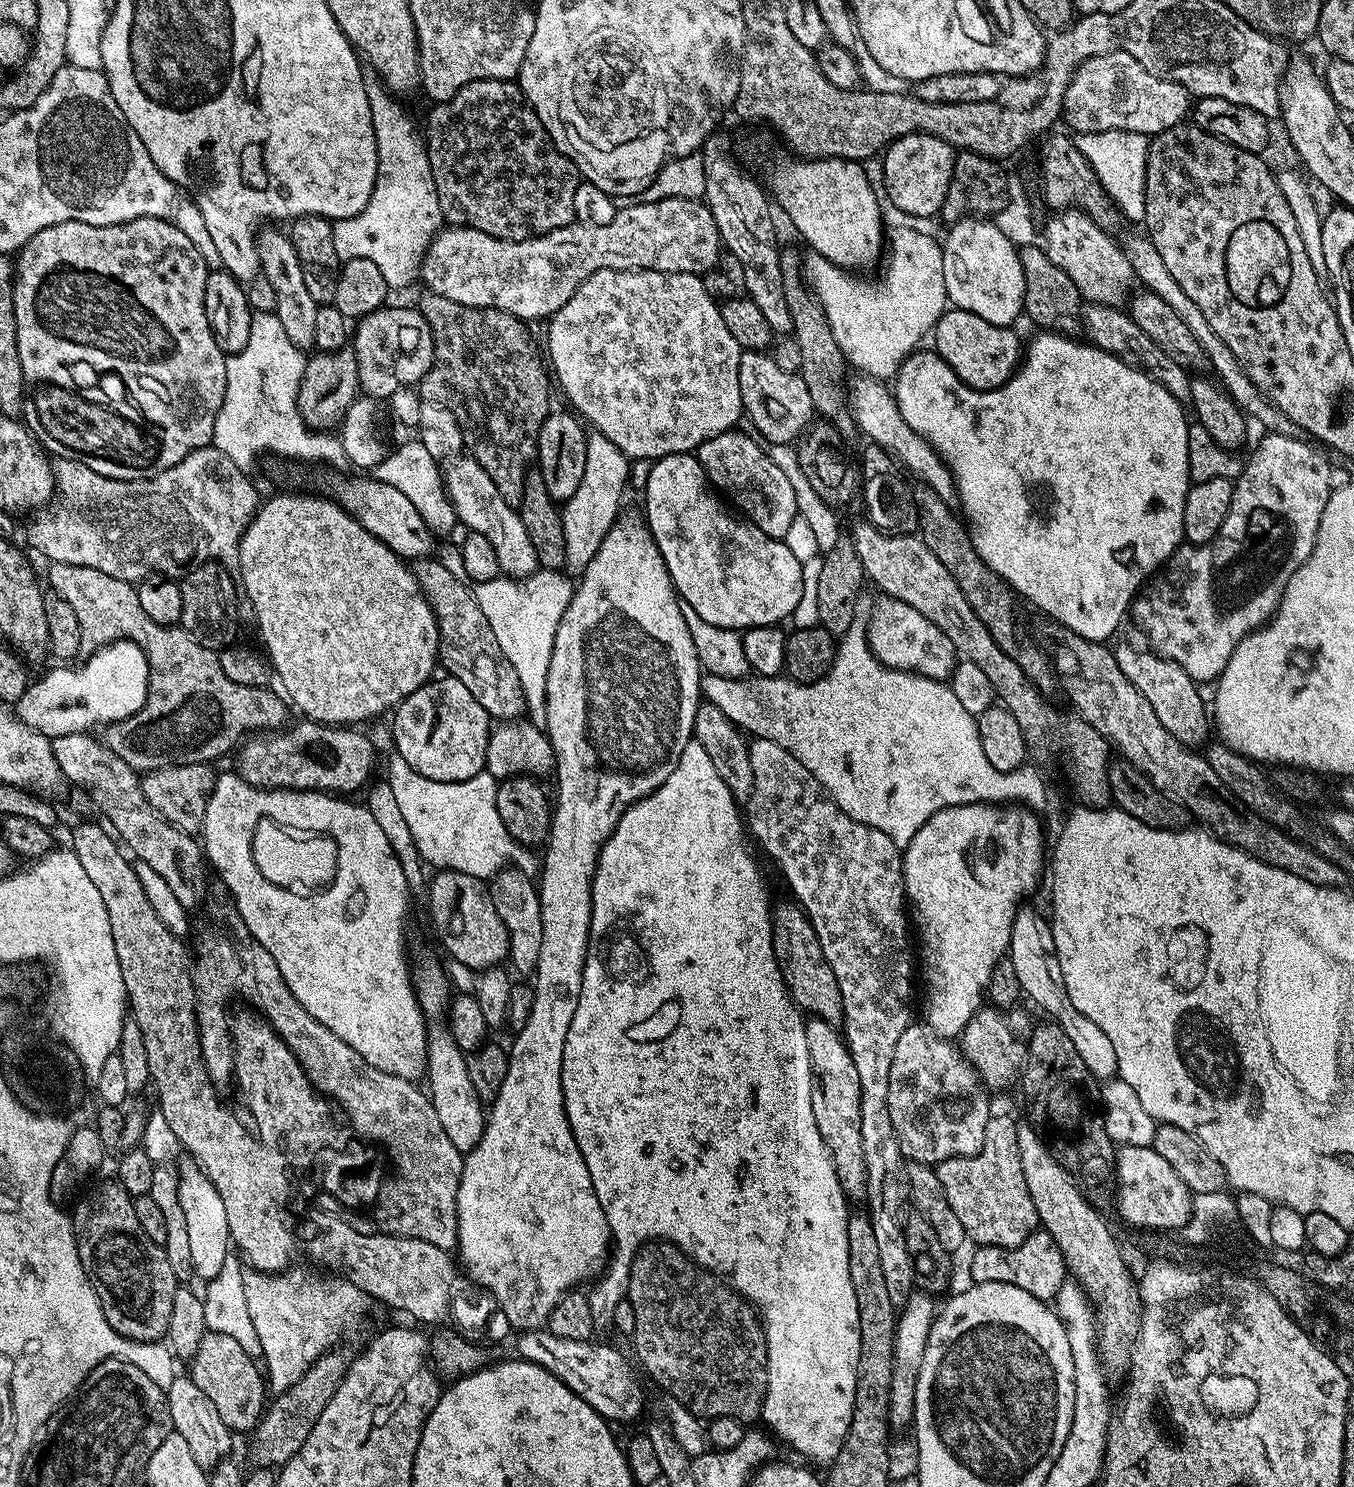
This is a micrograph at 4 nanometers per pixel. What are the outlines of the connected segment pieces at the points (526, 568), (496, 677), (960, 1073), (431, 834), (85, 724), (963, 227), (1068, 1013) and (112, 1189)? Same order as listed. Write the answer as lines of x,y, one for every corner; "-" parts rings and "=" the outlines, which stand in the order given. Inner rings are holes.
460,458
453,464
456,465
446,472
446,491
456,511
457,521
465,523
470,532
482,534
486,542
494,546
494,554
498,554
498,566
503,575
509,578
537,575
534,542
530,542
530,534
526,534
526,526
522,526
519,511
510,507
502,494
498,494
498,486
490,482
490,474
482,470
479,462
471,458
=
417,559
414,571
422,594
436,616
436,625
440,631
438,660
443,671
462,682
462,686
466,686
466,690
478,698
489,717
496,719
497,716
500,722
511,722
523,717
526,705
522,682
514,666
510,666
510,658
502,654
502,646
498,646
498,638
494,638
494,630
490,630
490,622
473,598
471,587
455,571
452,573
446,565
432,559
=
913,1022
906,1030
902,1030
902,1038
898,1038
898,1046
894,1046
894,1058
890,1062
890,1094
888,1105
890,1106
890,1122
894,1122
896,1137
900,1139
900,1150
908,1160
917,1160
920,1164
937,1165
943,1160
949,1160
955,1156
973,1156
982,1150
982,1142
986,1138
986,1122
990,1115
988,1109
988,1096
983,1084
980,1083
980,1075
972,1069
972,1065
964,1059
959,1047
951,1039
939,1036
927,1023
=
392,754
392,757
388,760
388,784
392,787
392,800
396,803
396,812
400,815
400,820
404,823
404,828
408,831
408,836
412,839
414,847
420,851
420,856
428,864
433,864
433,869
447,870
449,872
469,872
471,876
477,878
483,877
483,872
489,872
489,874
495,873
497,870
505,867
509,863
508,851
514,848
514,841
508,837
508,832
504,828
502,818
498,818
496,813
496,777
488,773
488,771
482,771
478,774
474,774
474,778
469,780
463,780
462,782
438,782
437,780
428,780
422,774
418,774
405,762
399,754
=
115,640
93,652
81,668
56,666
41,680
33,679
14,706
14,715
26,726
49,738
88,732
95,724
107,726
142,710
148,697
148,659
133,640
=
961,218
951,225
948,237
943,237
944,277
949,305
978,314
991,324
1015,325
1016,315
1024,307
1024,271
1016,245
1007,240
995,222
988,218
=
1021,906
1016,912
1006,953
1007,959
1014,962
1014,970
1018,973
1020,991
1026,994
1027,999
1029,996
1042,1011
1049,1012
1052,1015
1049,1017
1054,1018
1055,1023
1059,1024
1066,1034
1066,1038
1070,1038
1070,1042
1074,1042
1074,1050
1078,1050
1078,1058
1082,1058
1082,1062
1086,1062
1086,1070
1093,1078
1100,1082
1113,1079
1117,1075
1116,1067
1118,1066
1118,1057
1114,1054
1114,1045
1110,1042
1110,1038
1106,1038
1105,1032
1099,1026
1094,1026
1094,1022
1090,1022
1090,1018
1086,1018
1076,1009
1074,1002
1070,1002
1070,994
1066,994
1066,982
1062,982
1062,966
1058,966
1058,958
1054,950
1054,934
1049,917
1045,913
1043,916
1036,908
1028,907
=
109,1178
93,1192
85,1191
75,1206
76,1216
74,1212
71,1222
76,1233
78,1264
88,1275
87,1287
98,1294
106,1322
128,1340
163,1341
168,1334
178,1281
163,1247
150,1242
138,1223
133,1196

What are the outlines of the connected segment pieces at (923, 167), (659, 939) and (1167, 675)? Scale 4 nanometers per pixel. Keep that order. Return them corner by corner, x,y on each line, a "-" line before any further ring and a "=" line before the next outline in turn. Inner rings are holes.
911,132
893,140
883,153
884,192
888,200
900,212
908,216
936,216
944,205
946,190
950,190
950,178
954,170
954,148
928,133
=
695,738
689,740
684,747
684,756
678,758
676,772
670,774
670,778
666,782
662,782
660,788
649,791
646,798
648,808
644,805
644,802
637,802
631,804
624,811
622,818
616,824
615,830
612,831
612,837
604,843
604,849
600,852
600,861
596,863
596,873
592,879
592,925
588,935
588,960
584,963
578,1010
574,1010
572,1015
570,1030
566,1034
564,1053
562,1054
562,1094
564,1095
566,1118
570,1122
570,1130
574,1134
574,1138
578,1142
578,1150
582,1150
582,1158
588,1163
590,1182
594,1182
594,1194
598,1198
598,1202
602,1202
602,1210
608,1219
608,1228
612,1231
612,1240
614,1241
614,1251
607,1261
606,1271
599,1277
598,1282
601,1282
604,1286
610,1282
612,1289
620,1290
620,1292
625,1291
628,1282
628,1266
631,1260
636,1257
636,1251
643,1244
657,1238
682,1249
687,1256
692,1257
699,1267
715,1270
727,1277
731,1287
751,1301
757,1309
762,1310
764,1343
768,1346
768,1392
764,1396
763,1423
768,1423
769,1426
767,1425
767,1427
780,1440
781,1438
784,1439
794,1451
801,1452
802,1455
809,1456
810,1459
817,1460
820,1464
827,1465
838,1454
838,1450
846,1438
850,1418
854,1410
854,1390
856,1389
856,1371
858,1370
858,1354
860,1353
860,1327
858,1326
858,1298
854,1298
854,1282
850,1282
850,1254
846,1250
846,1226
850,1215
850,1209
848,1209
850,1204
843,1190
836,1183
834,1162
830,1158
827,1146
822,1142
822,1134
818,1134
818,1122
814,1122
810,1050
806,1050
804,1045
806,1016
801,1009
796,1007
795,1000
788,992
782,970
774,958
772,908
770,903
768,904
768,892
764,889
763,882
760,881
760,872
756,869
751,854
744,849
744,834
746,836
746,832
744,828
743,830
740,829
742,816
732,812
732,807
734,807
732,791
724,786
722,778
718,778
718,770
714,770
714,762
710,758
710,754
706,754
706,750
=
1128,644
1115,645
1116,661
1122,670
1122,674
1126,674
1126,678
1136,689
1142,694
1142,698
1146,698
1146,702
1150,702
1150,706
1154,706
1154,714
1158,714
1158,722
1162,722
1162,726
1166,726
1166,730
1170,730
1172,737
1189,750
1199,749
1209,739
1208,728
1210,732
1210,712
1204,709
1204,700
1200,697
1197,681
1190,678
1190,674
1186,674
1186,670
1182,670
1182,666
1178,666
1178,662
1166,660
1162,656
1156,655
1151,650
1139,652
1136,648
1131,648

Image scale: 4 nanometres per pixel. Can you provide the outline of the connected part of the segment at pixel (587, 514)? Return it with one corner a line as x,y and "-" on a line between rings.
595,430
588,432
586,442
586,471
582,474
582,483
569,500
563,501
560,517
566,526
572,524
604,524
611,526
621,515
620,499
624,496
624,487
628,484
630,461
610,438

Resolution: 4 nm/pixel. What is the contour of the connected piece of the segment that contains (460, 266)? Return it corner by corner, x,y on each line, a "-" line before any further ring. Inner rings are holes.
666,198
654,202
637,202
629,208
621,207
614,222
606,226
586,226
570,223
564,228
547,232
545,236
531,236
528,240
499,240
482,230
463,226
448,226
443,229
428,247
420,276
425,289
450,298
450,302
462,302
462,306
497,308
525,322
543,321
551,318
594,274
603,268
619,272
649,268
655,272
694,272
703,274
720,263
722,245
720,231
710,214
707,203
699,199
683,200

